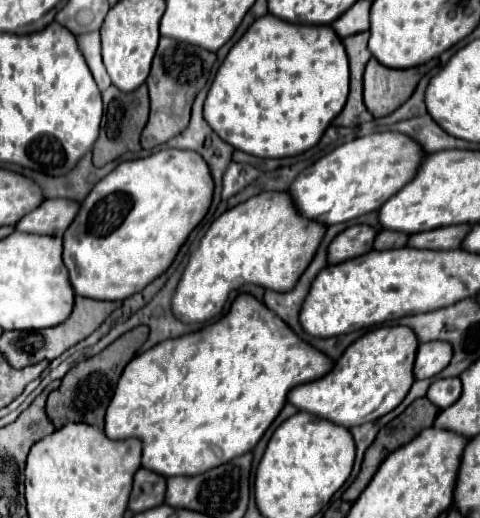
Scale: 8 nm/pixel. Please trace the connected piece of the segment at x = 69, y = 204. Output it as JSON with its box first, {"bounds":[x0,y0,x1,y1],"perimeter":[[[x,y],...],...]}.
{"bounds":[16,199,80,237],"perimeter":[[[46,199],[38,209],[28,213],[16,225],[16,229],[24,233],[62,237],[68,225],[74,221],[78,209],[80,203],[72,199]]]}

